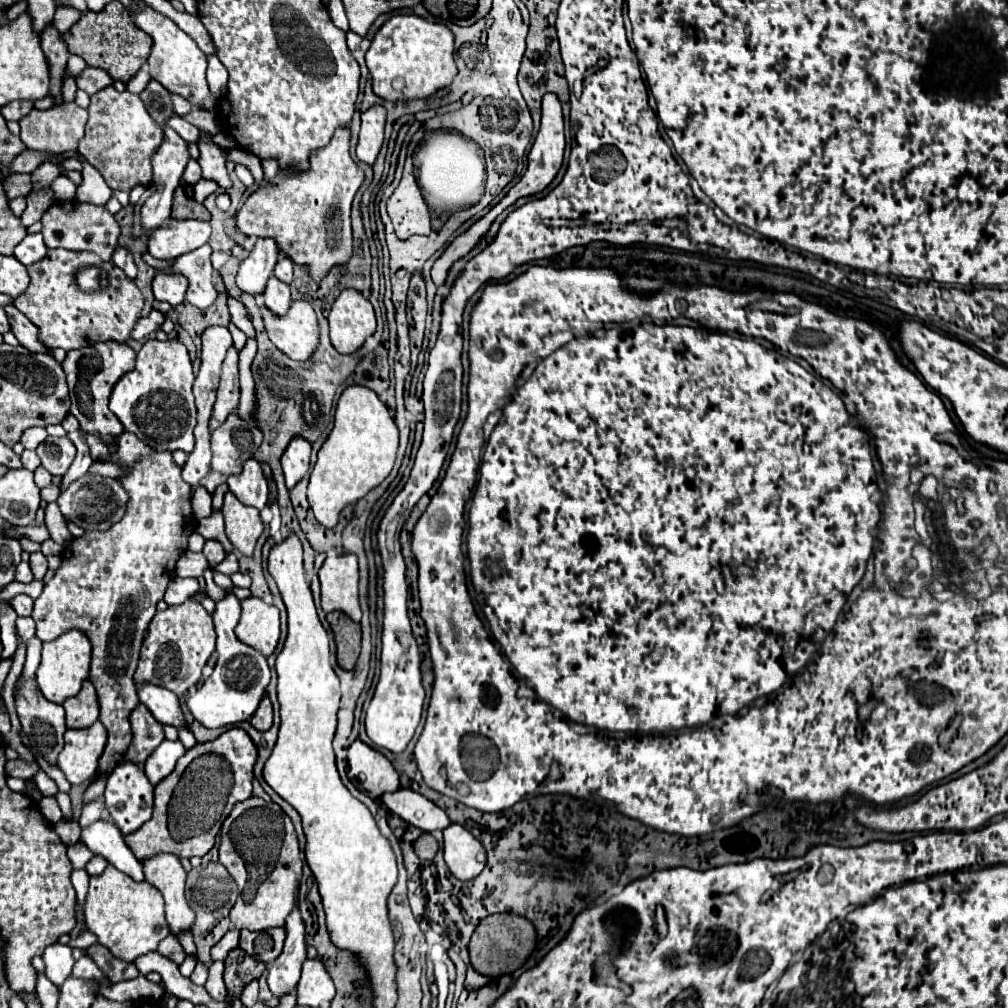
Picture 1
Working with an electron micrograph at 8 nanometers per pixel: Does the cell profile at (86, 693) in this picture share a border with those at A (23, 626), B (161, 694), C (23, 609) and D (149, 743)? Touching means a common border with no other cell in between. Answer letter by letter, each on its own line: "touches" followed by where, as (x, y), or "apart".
A: apart
B: apart
C: apart
D: apart

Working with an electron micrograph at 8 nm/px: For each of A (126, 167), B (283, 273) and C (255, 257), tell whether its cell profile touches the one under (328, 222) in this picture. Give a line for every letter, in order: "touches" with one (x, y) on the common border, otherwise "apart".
A: apart
B: touches (290, 259)
C: touches (274, 239)

